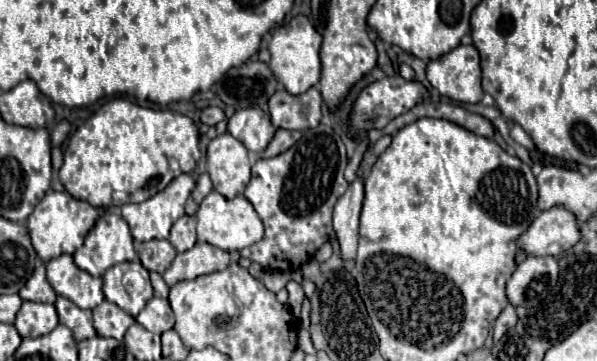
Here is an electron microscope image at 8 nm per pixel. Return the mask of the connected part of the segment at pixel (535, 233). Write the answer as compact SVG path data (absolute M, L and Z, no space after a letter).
M564 207L542 211L530 227L518 237L518 247L526 255L552 255L558 257L580 241L578 221Z

